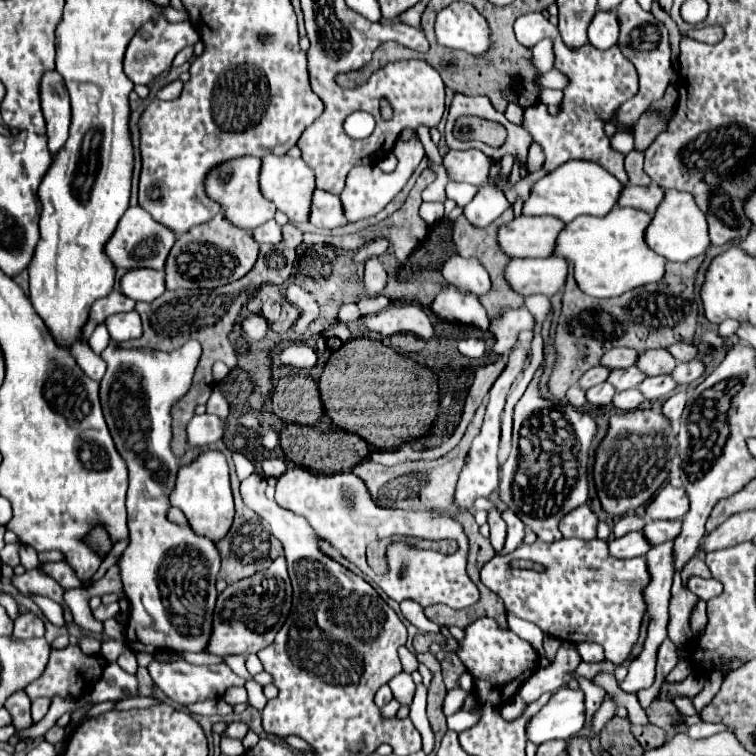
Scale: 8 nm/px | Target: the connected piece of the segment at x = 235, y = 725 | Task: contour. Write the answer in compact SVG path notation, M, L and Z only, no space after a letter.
M231 721L227 723L227 729L221 733L221 737L231 737L231 739L243 739L247 733L247 725L241 721Z

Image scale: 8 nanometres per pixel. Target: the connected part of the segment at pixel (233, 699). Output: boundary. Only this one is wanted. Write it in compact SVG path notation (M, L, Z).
M244 686L229 688L223 696L223 699L231 706L238 703L244 703L248 700L248 694Z

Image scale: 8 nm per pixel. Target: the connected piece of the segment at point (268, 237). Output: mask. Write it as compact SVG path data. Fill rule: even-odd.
M271 219L263 225L259 225L259 229L253 229L251 235L255 237L257 243L279 243L281 241L281 227Z

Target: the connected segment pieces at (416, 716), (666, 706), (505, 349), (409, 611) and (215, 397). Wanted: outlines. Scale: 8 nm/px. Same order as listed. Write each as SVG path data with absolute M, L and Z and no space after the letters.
M419 683L415 687L415 697L413 697L413 703L411 703L411 721L415 725L415 729L421 733L423 737L423 749L425 753L429 753L433 749L433 731L429 727L429 721L427 721L427 715L425 715L425 695L427 695L427 687L423 683Z
M653 701L649 707L647 707L647 715L649 715L649 721L653 725L659 725L663 729L673 729L675 723L683 721L683 715L673 707L673 703L669 701Z
M525 307L507 309L499 319L495 319L489 329L497 337L493 345L495 355L507 355L517 345L517 333L521 329L531 329L533 317Z
M401 601L401 613L407 621L411 621L417 629L421 629L423 633L439 633L441 627L433 621L429 621L425 615L423 615L423 607L417 605L415 601Z
M218 385L213 387L211 397L206 404L206 412L211 415L217 415L223 423L227 423L227 417L229 415L229 404L220 391Z

